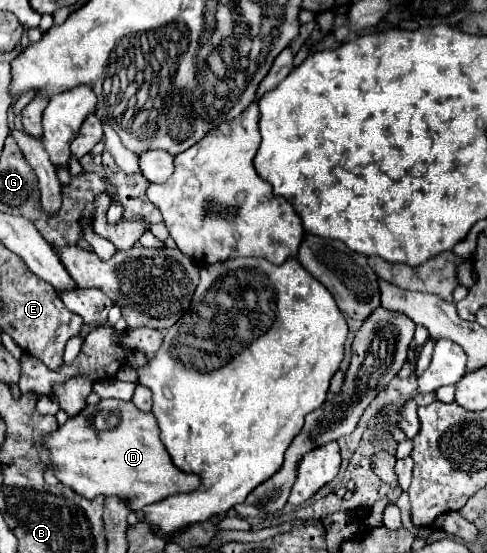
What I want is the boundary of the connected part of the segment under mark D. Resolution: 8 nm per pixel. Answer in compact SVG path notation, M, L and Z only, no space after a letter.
M100 399L98 405L86 405L78 415L68 417L64 425L58 425L56 431L42 437L40 445L48 449L48 467L54 469L54 475L60 483L76 491L78 495L118 495L128 501L130 511L140 511L142 507L156 503L174 493L188 493L198 487L198 477L192 473L182 473L170 461L168 451L160 441L160 429L152 413L142 413L132 401Z

